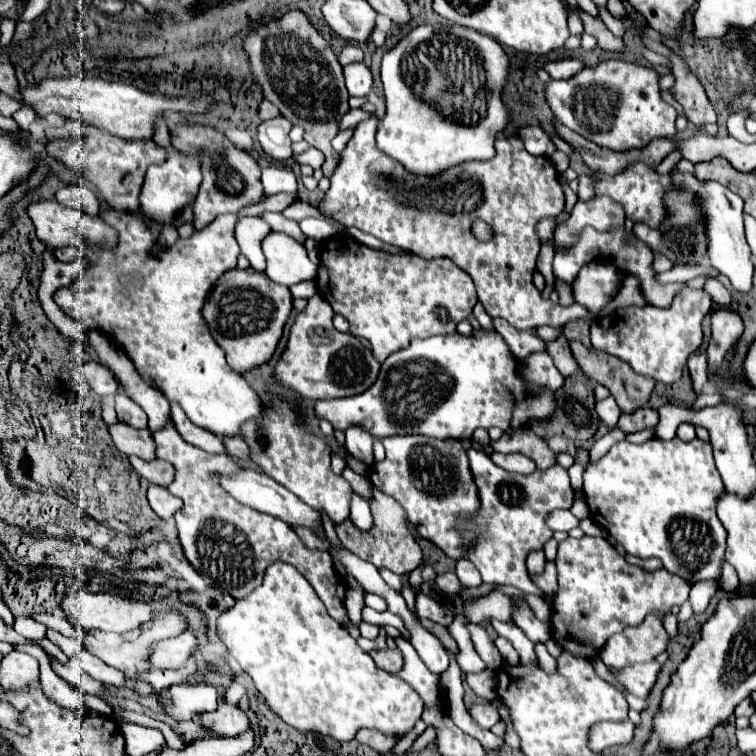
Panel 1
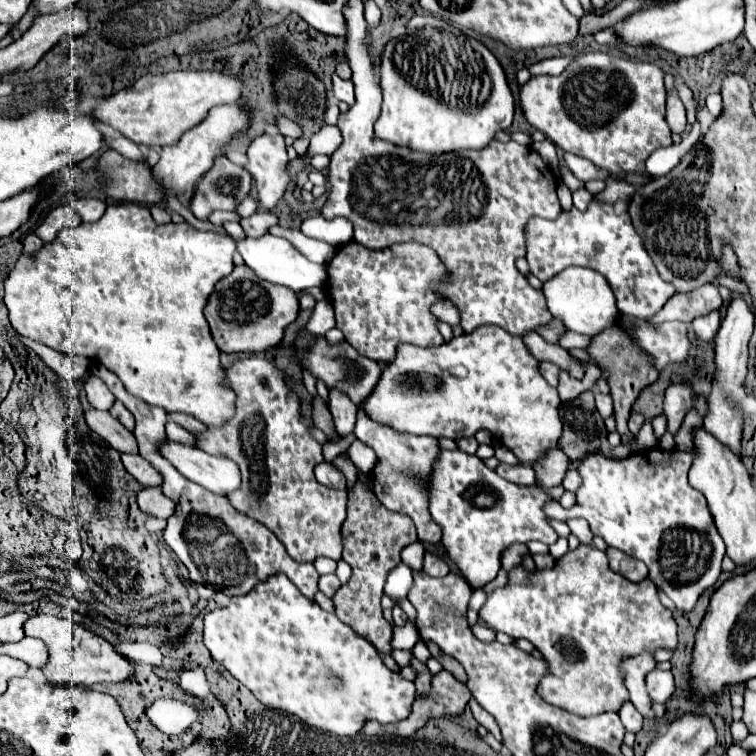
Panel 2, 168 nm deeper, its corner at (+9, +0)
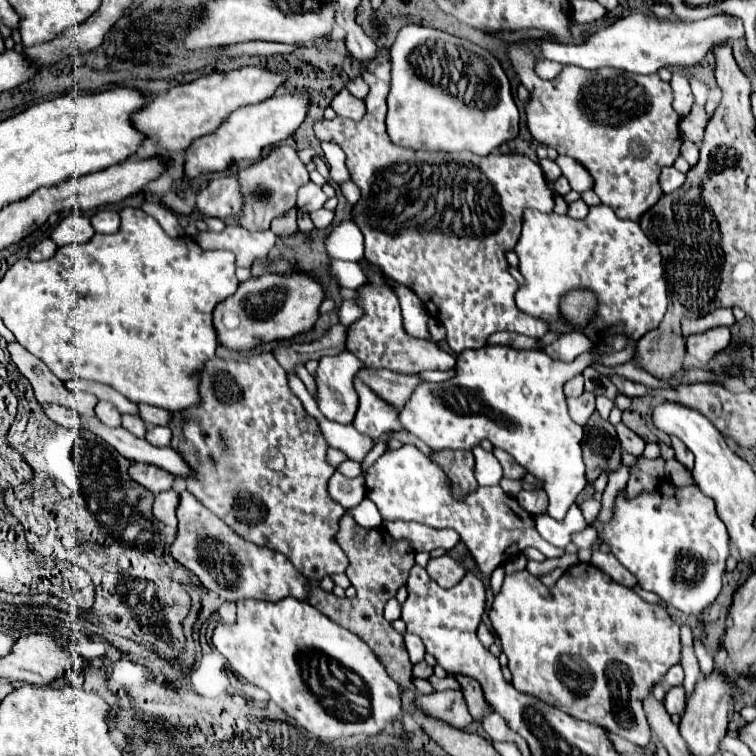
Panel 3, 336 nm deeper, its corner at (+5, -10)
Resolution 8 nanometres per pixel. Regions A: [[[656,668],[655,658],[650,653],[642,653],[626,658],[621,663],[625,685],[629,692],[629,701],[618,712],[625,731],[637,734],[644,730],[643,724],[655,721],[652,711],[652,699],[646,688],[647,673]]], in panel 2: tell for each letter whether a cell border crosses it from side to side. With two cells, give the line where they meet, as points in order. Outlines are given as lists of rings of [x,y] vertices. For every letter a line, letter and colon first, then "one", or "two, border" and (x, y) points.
A: two, border (629, 699), (637, 710), (646, 721)

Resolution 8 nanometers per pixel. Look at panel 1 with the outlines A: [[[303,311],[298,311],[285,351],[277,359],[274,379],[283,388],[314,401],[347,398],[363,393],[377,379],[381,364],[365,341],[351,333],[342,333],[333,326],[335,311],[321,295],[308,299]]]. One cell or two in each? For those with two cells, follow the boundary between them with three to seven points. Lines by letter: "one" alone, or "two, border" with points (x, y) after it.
A: one

